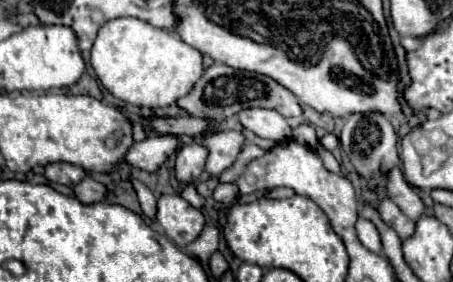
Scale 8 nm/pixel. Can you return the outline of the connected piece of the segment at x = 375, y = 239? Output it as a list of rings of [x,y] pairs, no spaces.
[[[358,218],[358,222],[356,222],[356,232],[358,232],[358,238],[360,238],[360,242],[368,248],[368,250],[372,250],[372,252],[380,252],[382,250],[382,242],[380,242],[380,234],[378,234],[378,230],[376,230],[376,226],[370,222],[370,220],[366,220],[366,218]]]

